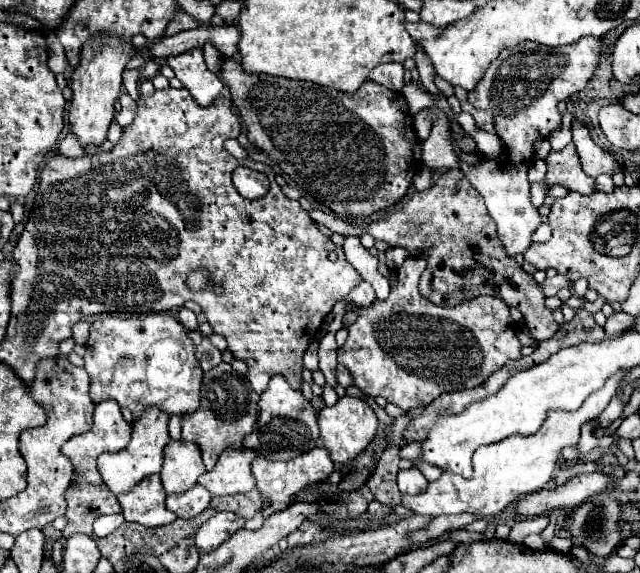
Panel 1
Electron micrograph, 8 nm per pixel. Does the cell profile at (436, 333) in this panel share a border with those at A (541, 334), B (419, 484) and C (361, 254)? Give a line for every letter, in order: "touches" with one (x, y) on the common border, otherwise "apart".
A: touches (452, 305)
B: apart
C: touches (388, 296)

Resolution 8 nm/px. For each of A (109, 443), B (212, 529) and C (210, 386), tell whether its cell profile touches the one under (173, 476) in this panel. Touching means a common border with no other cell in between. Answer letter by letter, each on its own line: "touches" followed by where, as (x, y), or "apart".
A: apart
B: apart
C: touches (198, 450)

